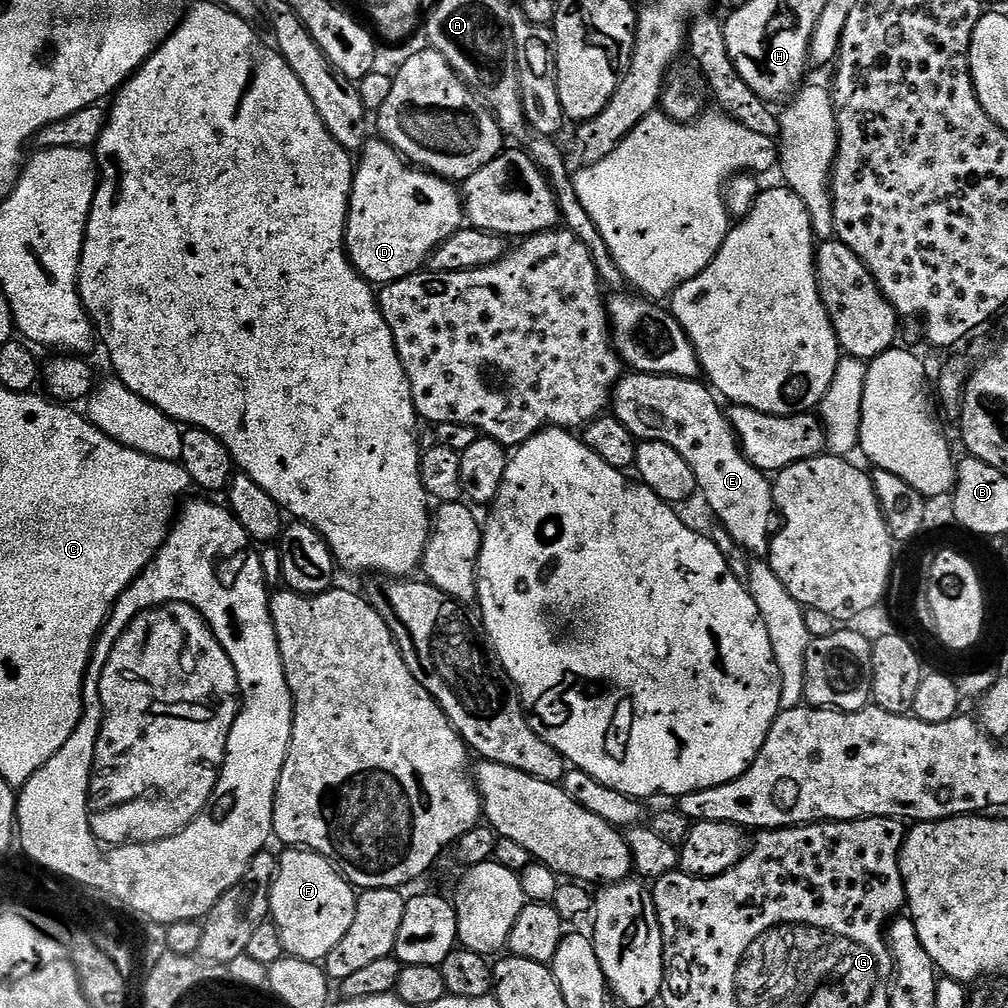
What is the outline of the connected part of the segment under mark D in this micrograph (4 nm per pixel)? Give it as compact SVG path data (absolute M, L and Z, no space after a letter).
M383 138L369 139L360 149L344 242L349 260L369 284L383 286L415 276L435 248L465 224L462 192L453 181L413 166Z

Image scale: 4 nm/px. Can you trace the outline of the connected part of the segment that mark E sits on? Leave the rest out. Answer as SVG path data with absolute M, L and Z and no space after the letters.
M637 371L629 375L621 375L610 401L611 411L620 419L622 426L626 426L626 430L630 430L630 434L634 434L637 441L653 440L666 442L666 446L674 446L674 450L678 450L678 454L686 458L690 470L694 470L699 495L704 495L705 502L712 507L713 514L724 523L724 528L732 535L733 542L741 544L748 552L767 553L774 535L774 484L744 456L739 437L733 430L723 405L721 408L718 404L719 399L713 389L699 379Z

